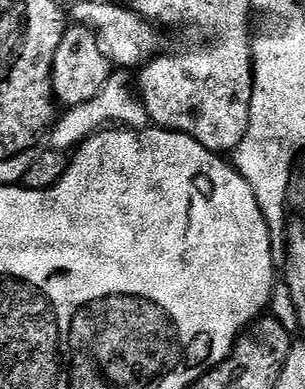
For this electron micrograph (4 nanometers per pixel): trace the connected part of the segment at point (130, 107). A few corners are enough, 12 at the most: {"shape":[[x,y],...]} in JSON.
{"shape":[[130,73],[62,111],[48,147],[68,153],[106,126],[150,127]]}

